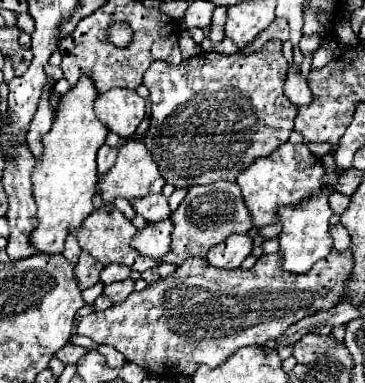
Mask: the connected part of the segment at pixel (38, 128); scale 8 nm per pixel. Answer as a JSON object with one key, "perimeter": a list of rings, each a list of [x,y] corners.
{"perimeter":[[[47,77],[47,85],[45,85],[45,93],[41,95],[41,101],[39,101],[39,107],[33,115],[33,121],[29,125],[29,133],[27,133],[27,143],[29,143],[29,149],[31,153],[35,155],[35,159],[39,161],[41,159],[41,153],[43,153],[43,135],[51,129],[51,121],[53,121],[53,107],[49,103],[49,97],[53,95],[53,85],[55,85],[55,79]]]}

